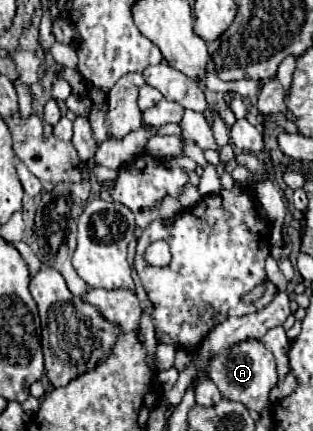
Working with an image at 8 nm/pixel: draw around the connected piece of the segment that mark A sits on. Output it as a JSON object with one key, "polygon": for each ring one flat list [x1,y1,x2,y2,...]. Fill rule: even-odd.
{"polygon":[[246,340,236,346,230,346,224,354,210,360,210,378,218,386,224,398,232,398,234,402,244,402,248,410,262,414,270,406,270,390,278,382,276,362,270,350,264,348,260,340]]}

